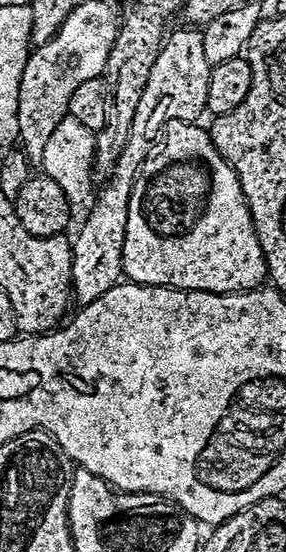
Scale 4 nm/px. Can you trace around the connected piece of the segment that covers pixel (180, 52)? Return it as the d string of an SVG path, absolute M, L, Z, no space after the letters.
M171 29L158 47L156 64L152 64L152 72L148 72L148 84L144 84L144 92L140 92L140 104L136 104L136 116L132 116L132 128L128 132L126 146L120 152L110 177L101 183L102 191L93 195L89 203L90 211L87 212L78 235L73 235L70 247L70 284L73 297L77 301L79 298L79 303L91 302L93 298L100 297L123 281L122 257L124 228L128 222L128 196L140 167L151 153L150 141L159 137L166 123L194 122L206 110L211 65L204 57L201 29L185 29Z

